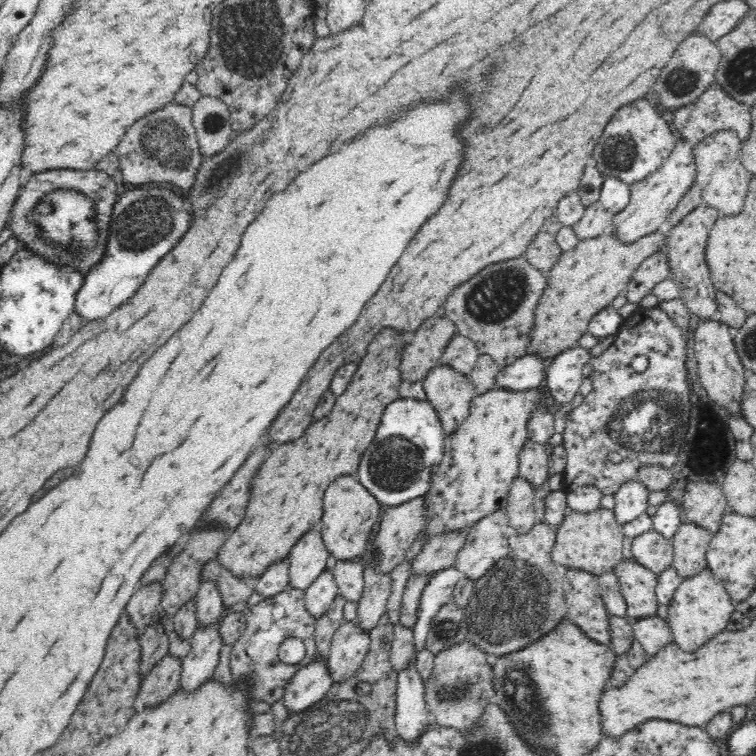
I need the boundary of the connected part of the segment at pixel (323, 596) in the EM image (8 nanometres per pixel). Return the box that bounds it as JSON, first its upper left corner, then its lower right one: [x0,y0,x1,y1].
[305,569,339,619]

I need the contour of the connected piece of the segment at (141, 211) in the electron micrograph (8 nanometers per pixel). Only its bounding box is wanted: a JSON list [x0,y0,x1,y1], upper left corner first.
[73,184,192,320]

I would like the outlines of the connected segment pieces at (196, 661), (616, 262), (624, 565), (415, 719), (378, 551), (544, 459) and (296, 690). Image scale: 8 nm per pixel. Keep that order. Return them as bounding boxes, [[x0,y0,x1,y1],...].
[[180,620,223,690],[530,228,666,360],[613,557,659,619],[395,656,432,744],[373,496,427,573],[519,438,551,490],[284,658,332,713]]

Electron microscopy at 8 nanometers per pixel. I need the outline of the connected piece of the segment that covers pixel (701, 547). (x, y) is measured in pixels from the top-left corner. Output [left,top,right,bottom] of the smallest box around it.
[670,523,713,579]

